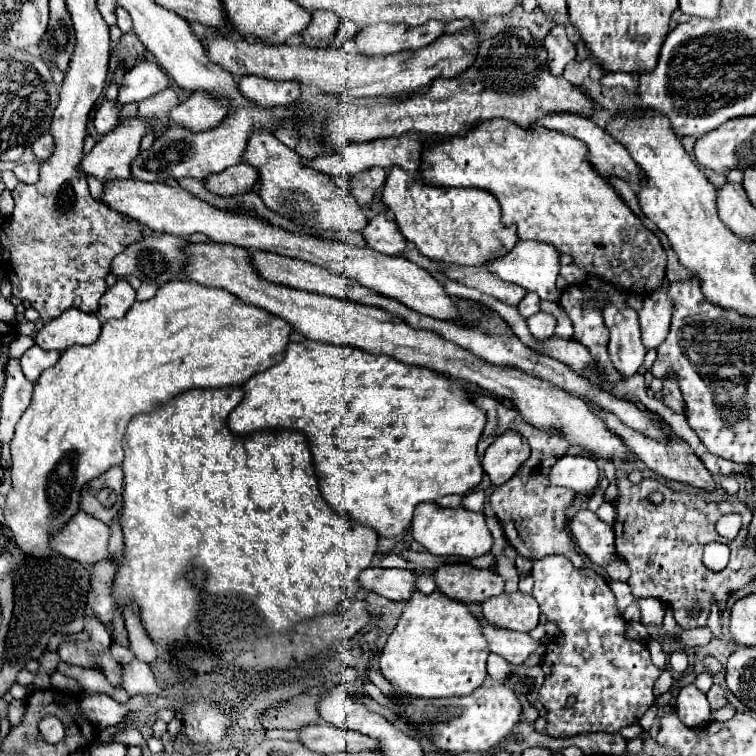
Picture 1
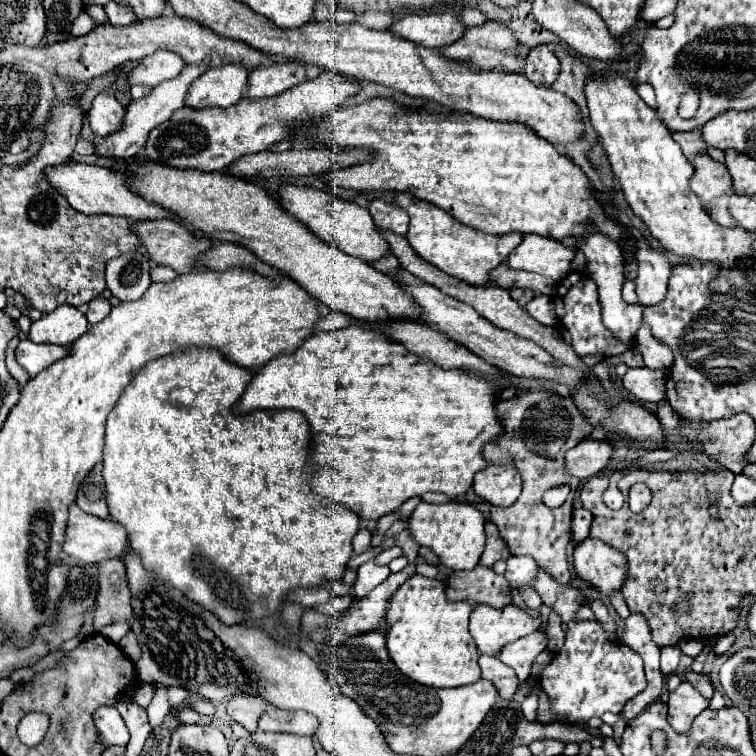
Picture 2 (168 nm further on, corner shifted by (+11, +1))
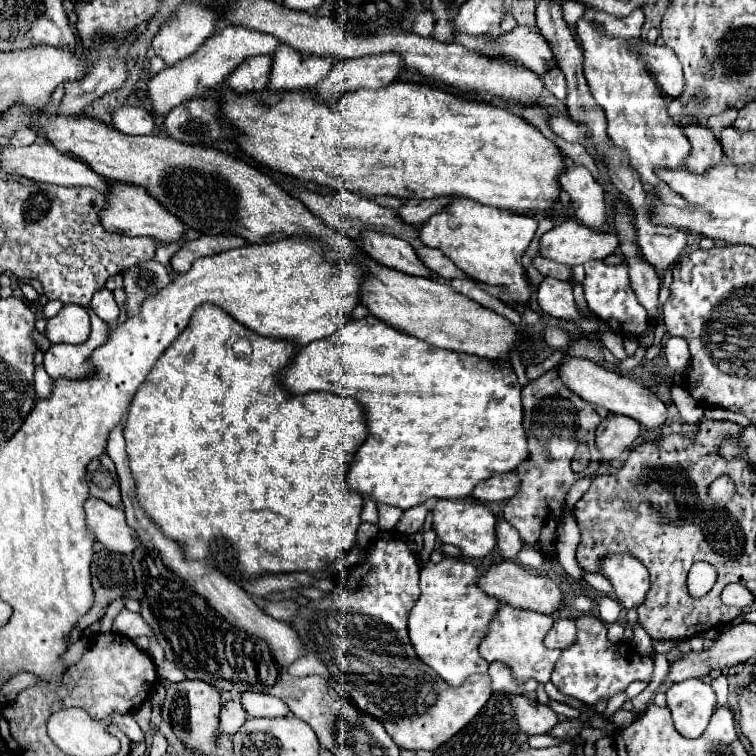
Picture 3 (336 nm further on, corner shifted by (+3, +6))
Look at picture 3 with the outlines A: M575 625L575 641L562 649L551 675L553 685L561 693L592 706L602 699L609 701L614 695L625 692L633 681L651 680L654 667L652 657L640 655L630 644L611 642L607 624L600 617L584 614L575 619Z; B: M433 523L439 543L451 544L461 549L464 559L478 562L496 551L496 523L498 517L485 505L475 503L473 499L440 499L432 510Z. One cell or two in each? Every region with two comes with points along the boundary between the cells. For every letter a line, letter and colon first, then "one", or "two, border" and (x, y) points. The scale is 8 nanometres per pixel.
A: one
B: one

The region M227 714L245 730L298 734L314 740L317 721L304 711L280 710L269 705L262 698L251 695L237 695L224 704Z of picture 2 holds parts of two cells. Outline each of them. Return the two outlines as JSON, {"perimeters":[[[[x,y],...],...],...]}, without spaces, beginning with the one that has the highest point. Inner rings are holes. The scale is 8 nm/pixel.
{"perimeters":[[[[237,695],[224,704],[232,720],[241,724],[250,733],[258,730],[259,717],[270,707],[269,703],[262,701],[262,698],[251,695]]],[[[270,707],[261,714],[258,730],[265,732],[298,734],[314,740],[317,721],[311,714],[304,711],[288,711]]]]}

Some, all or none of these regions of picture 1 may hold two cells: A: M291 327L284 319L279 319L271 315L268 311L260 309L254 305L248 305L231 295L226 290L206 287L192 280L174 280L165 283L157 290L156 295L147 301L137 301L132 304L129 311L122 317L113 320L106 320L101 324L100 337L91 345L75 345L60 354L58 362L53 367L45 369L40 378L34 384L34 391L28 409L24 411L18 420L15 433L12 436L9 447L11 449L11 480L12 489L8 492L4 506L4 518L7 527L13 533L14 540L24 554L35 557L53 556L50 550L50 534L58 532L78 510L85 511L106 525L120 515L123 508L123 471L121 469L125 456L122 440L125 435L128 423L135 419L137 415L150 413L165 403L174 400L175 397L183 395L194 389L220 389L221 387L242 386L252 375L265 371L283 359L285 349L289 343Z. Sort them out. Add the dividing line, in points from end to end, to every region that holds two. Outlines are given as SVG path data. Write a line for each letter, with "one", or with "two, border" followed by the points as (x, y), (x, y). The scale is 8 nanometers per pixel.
A: two, border (120, 466), (111, 466), (91, 478), (82, 487), (79, 492), (79, 509)

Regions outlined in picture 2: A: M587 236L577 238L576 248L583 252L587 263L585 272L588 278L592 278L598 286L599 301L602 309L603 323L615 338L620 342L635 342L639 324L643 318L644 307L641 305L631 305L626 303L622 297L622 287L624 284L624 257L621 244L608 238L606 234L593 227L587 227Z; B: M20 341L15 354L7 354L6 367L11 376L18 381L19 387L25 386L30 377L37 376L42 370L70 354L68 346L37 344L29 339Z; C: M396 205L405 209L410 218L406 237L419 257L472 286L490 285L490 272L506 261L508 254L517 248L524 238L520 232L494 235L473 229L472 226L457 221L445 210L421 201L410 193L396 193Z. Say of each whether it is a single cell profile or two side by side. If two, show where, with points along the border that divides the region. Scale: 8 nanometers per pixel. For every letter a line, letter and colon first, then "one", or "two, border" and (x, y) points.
A: one
B: two, border (15, 354), (16, 361), (30, 376)
C: one

